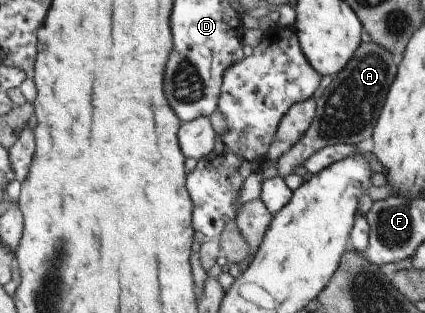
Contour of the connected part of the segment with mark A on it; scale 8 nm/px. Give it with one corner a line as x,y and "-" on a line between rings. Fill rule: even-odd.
362,43
347,67
332,78
331,83
318,100
316,120
295,148
282,155
275,163
277,175
293,174
293,169
304,166
307,159
325,147
339,144
358,144
372,139
381,117
389,90
398,74
399,60
377,43

